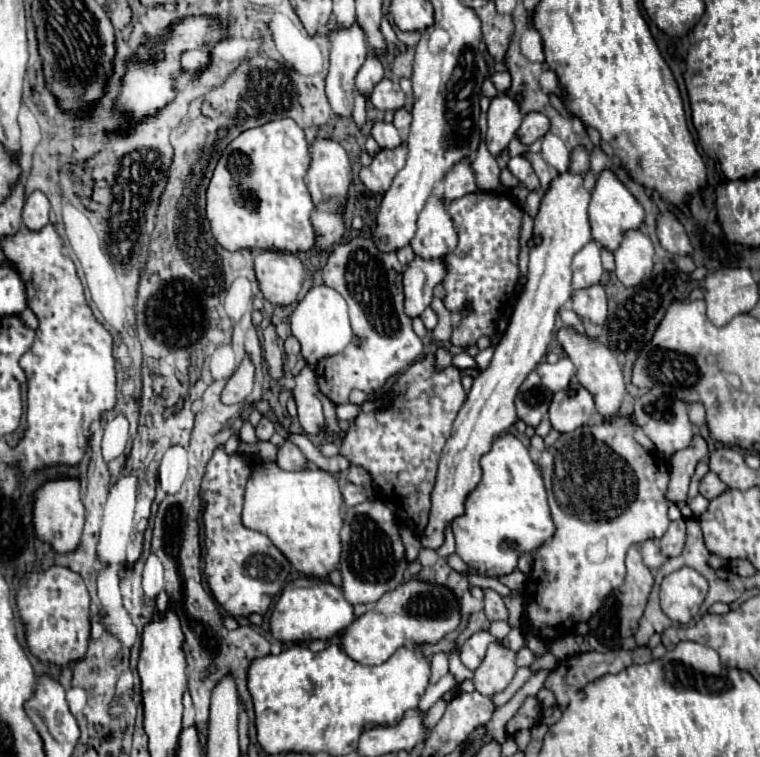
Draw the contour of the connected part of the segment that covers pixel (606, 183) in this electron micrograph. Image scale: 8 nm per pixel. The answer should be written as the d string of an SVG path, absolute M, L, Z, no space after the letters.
M604 170L592 190L588 220L590 220L592 240L596 240L602 248L614 252L620 246L620 242L628 230L638 230L642 226L644 208L638 204L638 200L624 188L624 184L610 170Z

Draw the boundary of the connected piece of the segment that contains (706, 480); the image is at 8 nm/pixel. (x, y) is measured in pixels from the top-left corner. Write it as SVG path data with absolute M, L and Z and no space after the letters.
M708 472L702 476L700 480L700 494L706 498L706 500L712 500L716 498L718 494L722 494L722 490L726 490L728 486L714 474L714 472Z

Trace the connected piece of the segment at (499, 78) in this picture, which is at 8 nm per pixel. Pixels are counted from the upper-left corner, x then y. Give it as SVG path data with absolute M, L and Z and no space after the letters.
M494 72L490 80L494 82L494 86L496 86L498 92L510 90L510 74L508 74L508 72Z

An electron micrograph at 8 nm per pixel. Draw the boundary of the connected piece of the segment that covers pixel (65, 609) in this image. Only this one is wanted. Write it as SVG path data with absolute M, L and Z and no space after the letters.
M62 566L28 574L18 588L16 604L34 656L42 662L54 662L60 666L84 658L90 636L90 596L80 574Z

